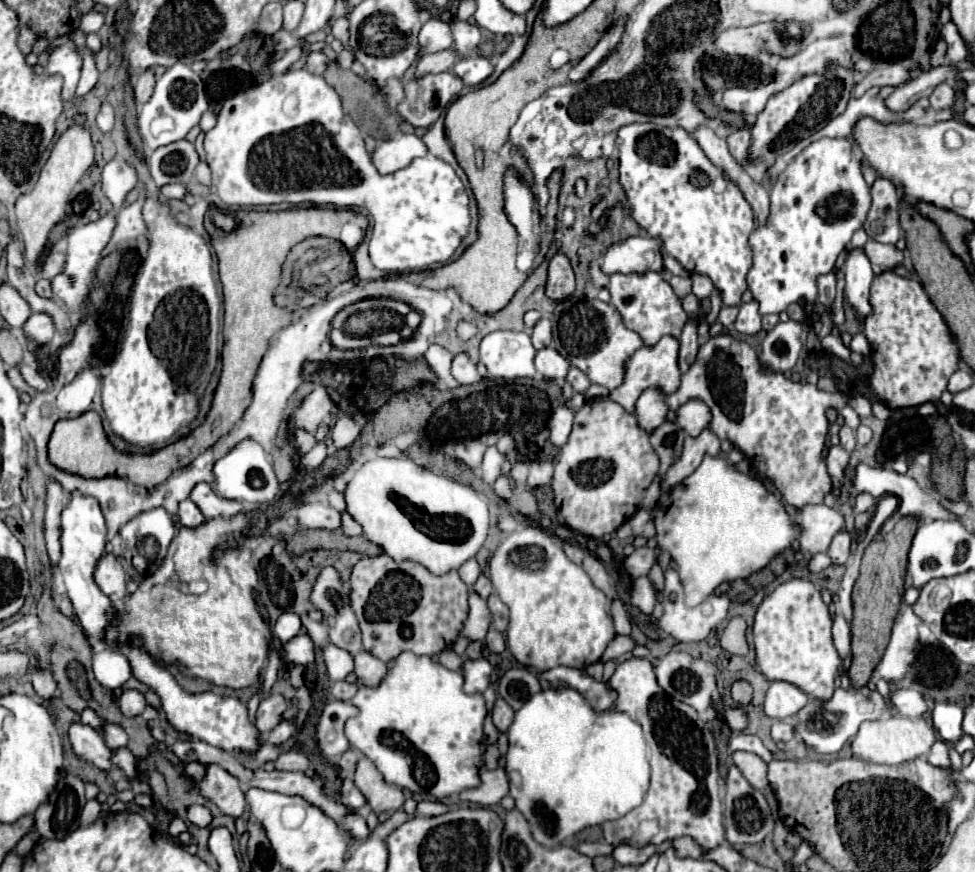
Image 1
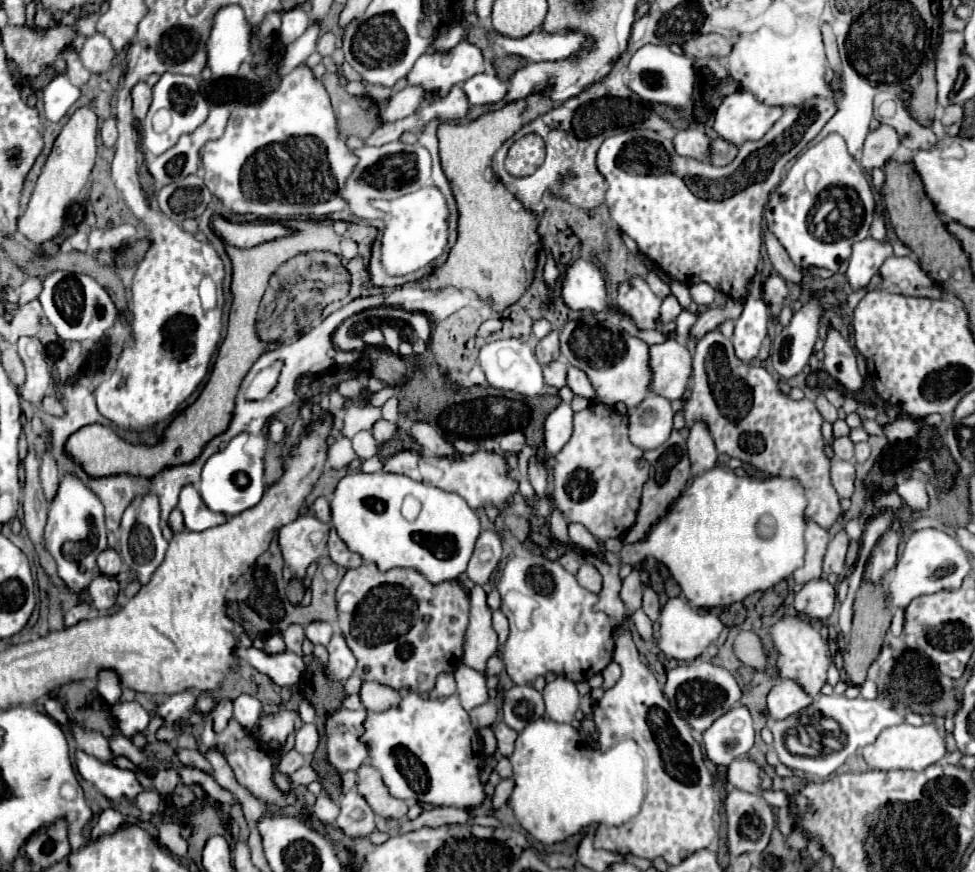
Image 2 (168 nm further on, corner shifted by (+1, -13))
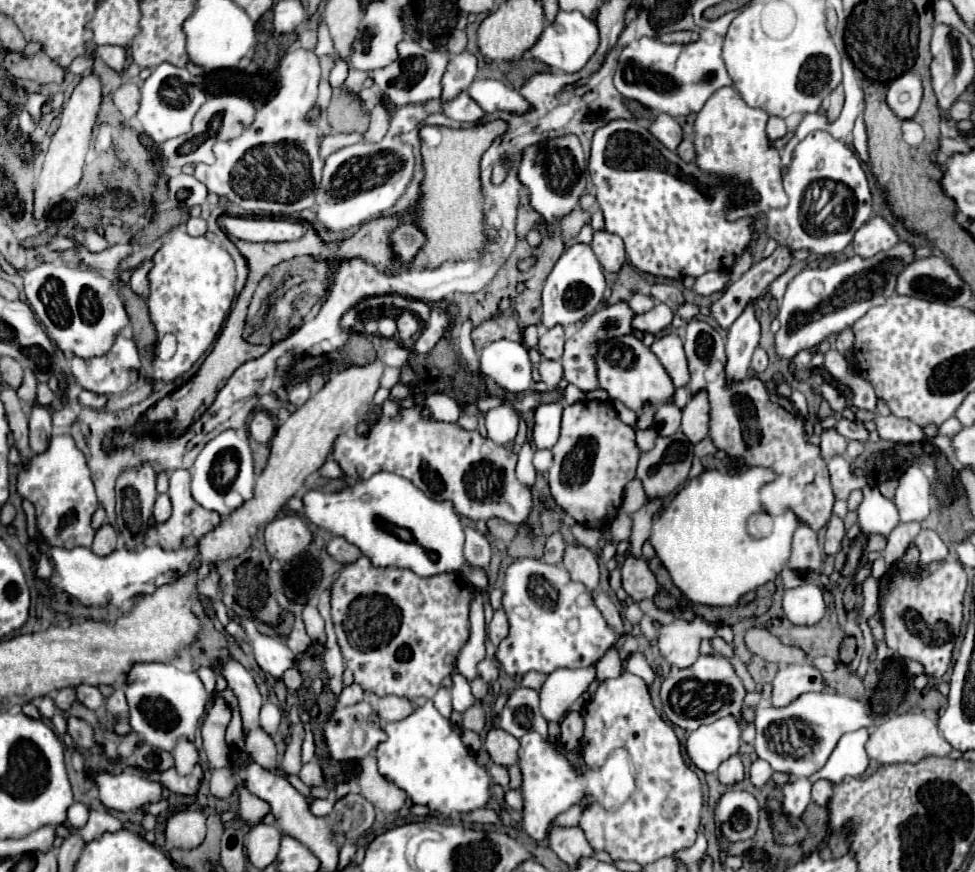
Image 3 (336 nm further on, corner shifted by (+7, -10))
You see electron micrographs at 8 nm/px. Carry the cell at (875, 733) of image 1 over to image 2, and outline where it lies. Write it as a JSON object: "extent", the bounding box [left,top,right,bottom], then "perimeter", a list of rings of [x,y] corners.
{"extent":[863,722,947,770],"perimeter":[[[925,722],[921,726],[911,724],[897,724],[889,730],[883,730],[879,738],[863,748],[865,762],[875,770],[897,770],[897,768],[909,768],[909,770],[923,770],[947,756],[947,746],[939,730],[933,722]]]}

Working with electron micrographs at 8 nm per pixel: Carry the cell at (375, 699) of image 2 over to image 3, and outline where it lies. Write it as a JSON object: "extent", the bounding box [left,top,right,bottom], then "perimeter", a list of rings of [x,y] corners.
{"extent":[365,691,413,721],"perimeter":[[[367,691],[367,693],[365,693],[365,699],[369,701],[369,705],[373,707],[373,711],[377,713],[377,717],[379,717],[381,721],[405,719],[405,717],[413,711],[411,701],[405,699],[405,697],[397,697],[397,695],[379,697],[379,695]]]}

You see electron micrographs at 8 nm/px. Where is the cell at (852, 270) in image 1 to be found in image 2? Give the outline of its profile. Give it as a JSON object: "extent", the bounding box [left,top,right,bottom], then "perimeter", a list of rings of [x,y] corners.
{"extent":[847,238,893,290],"perimeter":[[[865,238],[857,244],[853,244],[853,254],[849,258],[849,266],[847,266],[847,278],[849,284],[857,290],[857,288],[865,288],[873,274],[877,274],[877,270],[881,268],[881,262],[885,262],[885,258],[893,256],[893,246],[889,242],[889,238],[885,240],[875,240],[875,238]]]}

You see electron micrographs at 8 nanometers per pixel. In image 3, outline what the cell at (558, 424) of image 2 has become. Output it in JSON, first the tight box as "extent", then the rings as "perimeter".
{"extent":[533,403,561,449],"perimeter":[[[549,403],[539,405],[535,409],[535,429],[533,429],[533,443],[543,449],[551,449],[559,439],[559,427],[561,427],[561,403]]]}

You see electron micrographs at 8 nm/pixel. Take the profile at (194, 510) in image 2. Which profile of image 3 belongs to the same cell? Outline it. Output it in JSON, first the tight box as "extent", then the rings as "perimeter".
{"extent":[149,469,221,549],"perimeter":[[[177,469],[169,475],[168,495],[172,504],[171,519],[167,523],[155,525],[149,531],[149,537],[157,539],[163,549],[179,549],[185,539],[199,539],[207,531],[215,529],[221,521],[221,517],[215,511],[207,511],[207,509],[199,507],[199,503],[195,503],[195,499],[191,497],[191,491],[189,491],[189,483],[191,483],[191,473],[185,469]]]}

